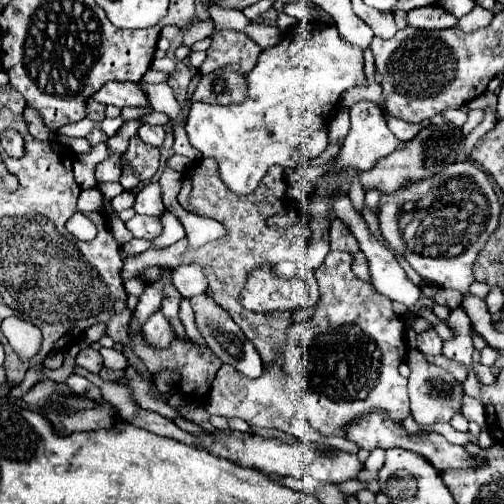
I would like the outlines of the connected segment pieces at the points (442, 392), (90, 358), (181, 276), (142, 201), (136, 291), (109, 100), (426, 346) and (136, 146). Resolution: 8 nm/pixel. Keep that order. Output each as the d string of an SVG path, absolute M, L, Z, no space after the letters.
M410 349L406 355L406 363L410 367L408 377L408 393L410 393L410 413L418 425L432 425L436 421L450 421L456 411L460 411L460 403L464 397L462 385L442 367L436 367L424 359L418 349Z
M92 347L82 349L78 353L78 357L76 357L76 365L84 367L84 369L88 369L92 373L100 373L100 369L102 369L102 355L96 349L92 349Z
M182 265L182 267L174 269L172 281L174 281L174 287L178 289L178 293L188 299L192 295L204 293L208 287L208 279L206 279L204 269L200 265Z
M148 183L136 195L136 203L134 203L136 213L146 213L146 215L152 215L152 217L162 217L166 207L164 207L160 195L162 195L162 189L158 187L158 183Z
M133 277L124 282L128 295L142 295L142 291L146 288L146 282L142 277Z
M110 81L106 83L100 91L96 91L96 95L92 97L98 103L104 105L116 105L116 107L140 107L140 105L148 105L148 99L144 95L144 91L140 89L138 83L130 83L130 81Z
M426 331L418 335L418 349L424 355L440 355L442 353L442 339L436 331Z
M138 135L130 139L128 149L124 151L122 159L128 163L128 167L136 173L140 181L150 181L158 171L158 159L160 149L144 143Z

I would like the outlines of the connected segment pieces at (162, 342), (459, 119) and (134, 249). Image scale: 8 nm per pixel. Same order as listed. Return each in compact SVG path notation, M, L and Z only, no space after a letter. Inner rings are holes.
M156 311L150 315L150 319L144 323L142 327L144 335L146 335L146 341L158 349L162 347L168 347L168 343L172 341L174 337L174 331L172 331L172 325L168 323L168 319L164 317L162 311Z
M446 109L446 111L442 111L442 117L458 127L462 127L462 123L466 121L466 113L462 109Z
M132 238L122 246L122 257L135 256L151 248L152 241Z

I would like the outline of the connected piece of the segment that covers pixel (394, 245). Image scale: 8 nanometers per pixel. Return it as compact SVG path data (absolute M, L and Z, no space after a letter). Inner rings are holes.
M460 161L444 167L440 173L408 183L390 197L378 201L378 221L380 233L386 247L394 255L404 257L418 273L420 257L428 257L426 251L464 251L458 257L440 259L428 257L428 269L422 275L444 289L458 289L466 295L468 287L474 283L472 265L486 245L490 235L498 229L500 201L494 193L494 179L486 171L470 161Z

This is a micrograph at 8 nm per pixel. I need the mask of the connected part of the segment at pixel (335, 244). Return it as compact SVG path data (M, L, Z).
M332 219L330 223L330 247L338 251L346 251L350 255L358 253L358 241L350 231L346 231L346 225L340 219Z

